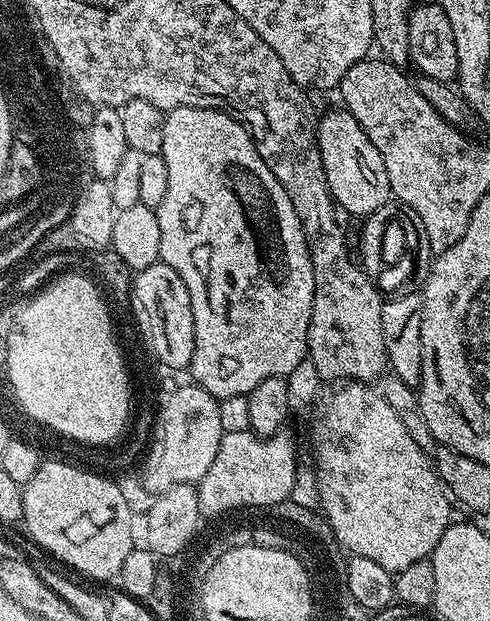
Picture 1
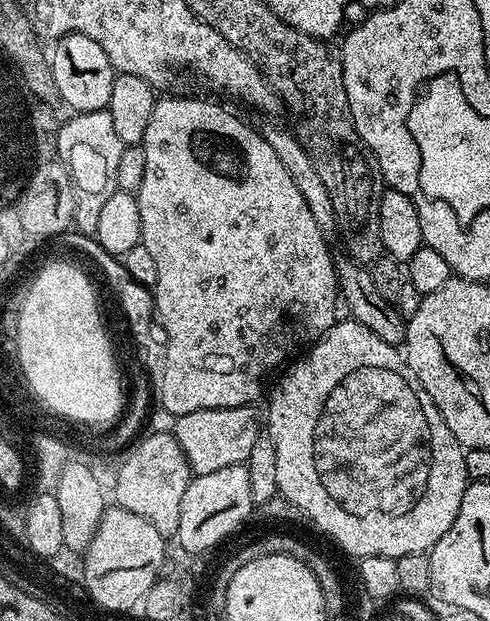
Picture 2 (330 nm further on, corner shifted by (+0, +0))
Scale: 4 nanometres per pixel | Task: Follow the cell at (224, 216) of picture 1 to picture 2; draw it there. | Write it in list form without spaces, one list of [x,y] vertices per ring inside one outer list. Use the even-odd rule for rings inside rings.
[[[168,96],[157,99],[150,114],[150,126],[144,135],[146,154],[146,174],[142,186],[135,193],[138,214],[142,214],[142,238],[140,243],[150,250],[158,278],[154,285],[155,319],[159,327],[164,327],[162,336],[168,341],[164,344],[164,381],[160,384],[160,404],[163,411],[174,414],[194,414],[194,410],[207,408],[229,408],[230,406],[251,405],[264,388],[264,379],[291,354],[295,348],[311,346],[325,336],[334,324],[334,298],[338,295],[336,260],[328,249],[326,234],[314,222],[306,198],[294,186],[294,178],[282,166],[278,154],[270,147],[270,142],[259,131],[243,124],[232,112],[227,112],[212,100],[191,100],[188,96]]]

